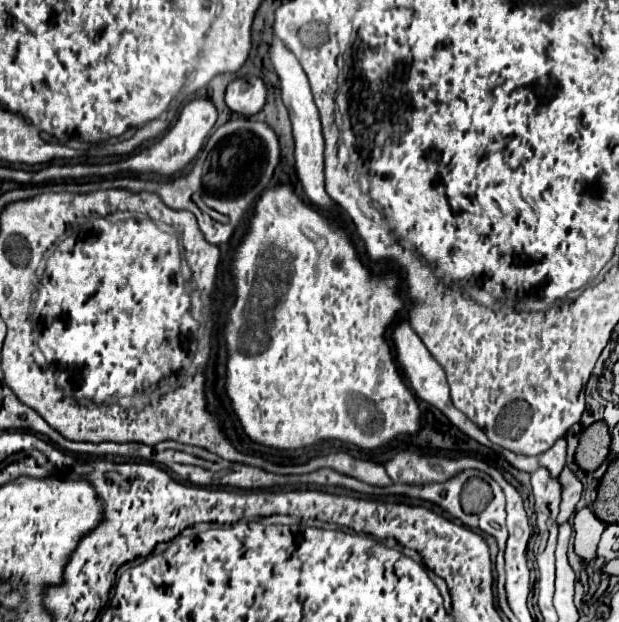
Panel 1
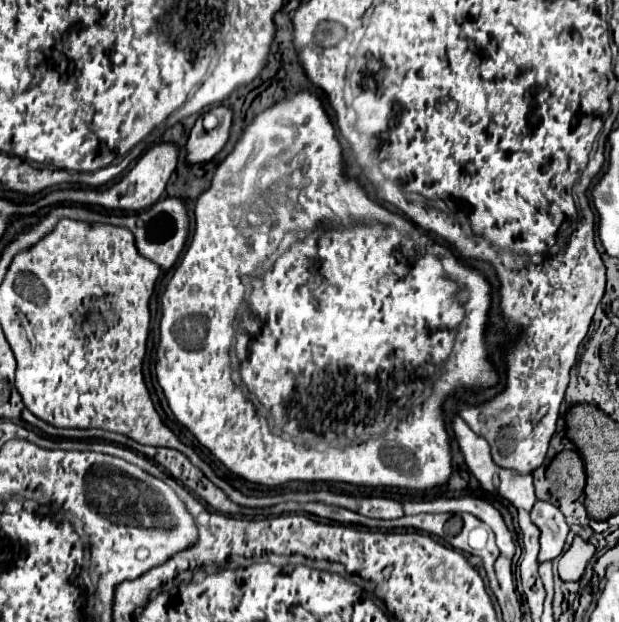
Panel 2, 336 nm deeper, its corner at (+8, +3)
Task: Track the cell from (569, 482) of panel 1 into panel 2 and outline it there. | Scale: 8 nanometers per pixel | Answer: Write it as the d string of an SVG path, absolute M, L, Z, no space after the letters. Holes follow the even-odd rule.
M537 501L531 509L531 519L541 529L539 563L555 559L563 551L565 537L569 533L563 513L549 501Z

